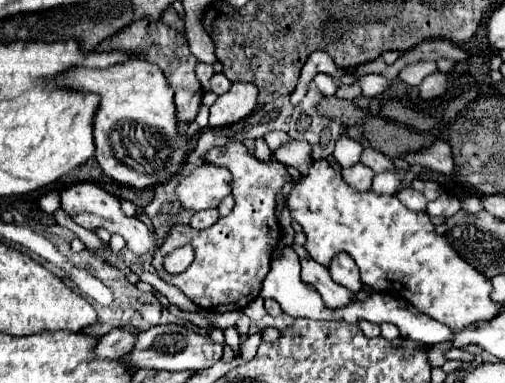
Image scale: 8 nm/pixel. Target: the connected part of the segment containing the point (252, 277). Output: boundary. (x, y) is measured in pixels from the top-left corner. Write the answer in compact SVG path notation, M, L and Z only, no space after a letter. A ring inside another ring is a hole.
M230 141L224 147L216 147L206 155L206 163L224 165L232 173L232 195L236 205L230 215L220 217L212 227L196 231L190 225L172 225L168 237L164 237L158 251L152 255L152 267L170 285L178 287L190 301L210 313L242 311L250 301L260 295L262 281L270 269L274 247L280 239L280 225L274 219L276 193L290 181L286 165L278 161L260 163L238 141ZM190 243L196 249L194 263L180 275L170 275L162 267L162 257L180 245Z

